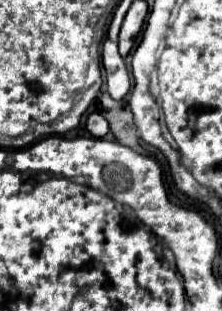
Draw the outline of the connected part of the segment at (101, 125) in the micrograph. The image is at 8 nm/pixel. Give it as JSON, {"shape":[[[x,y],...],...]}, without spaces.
{"shape":[[[91,113],[87,117],[87,129],[93,137],[105,137],[109,131],[109,123],[105,117],[101,117],[99,113]]]}

